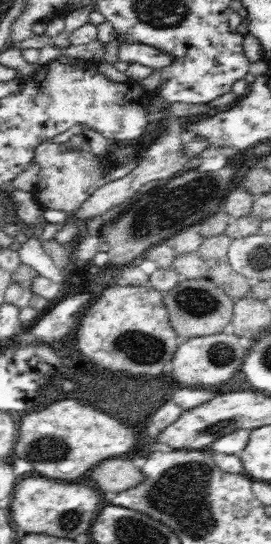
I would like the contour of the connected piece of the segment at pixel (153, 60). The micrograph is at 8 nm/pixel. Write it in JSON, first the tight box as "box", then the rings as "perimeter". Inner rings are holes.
{"box":[118,38,174,71],"perimeter":[[[118,38],[121,45],[118,58],[128,63],[140,63],[160,71],[162,68],[172,66],[174,55],[166,53],[156,47],[144,44],[128,44]]]}

